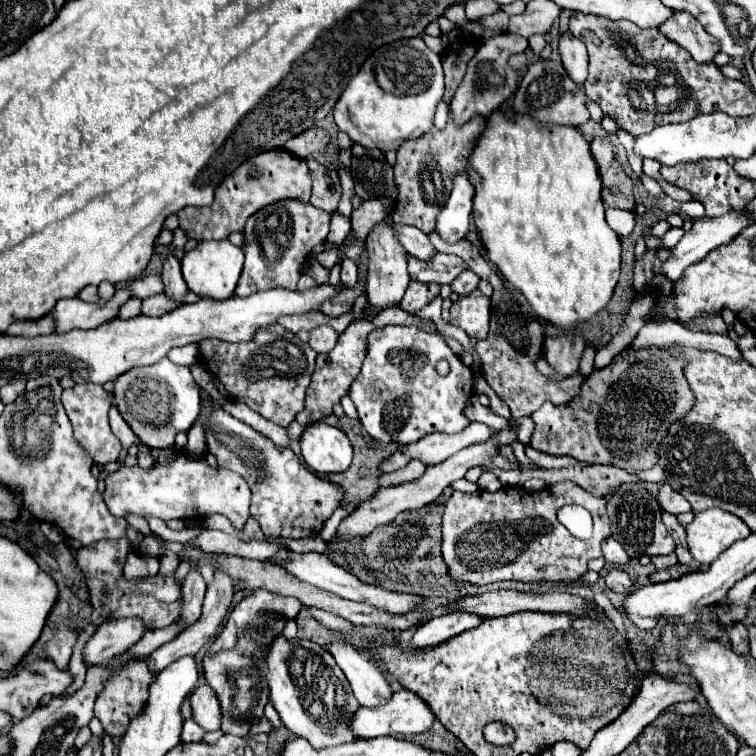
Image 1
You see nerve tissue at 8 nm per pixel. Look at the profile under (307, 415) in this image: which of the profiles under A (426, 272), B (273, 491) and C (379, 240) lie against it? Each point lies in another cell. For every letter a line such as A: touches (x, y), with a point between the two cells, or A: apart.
A: apart
B: apart
C: touches (388, 308)

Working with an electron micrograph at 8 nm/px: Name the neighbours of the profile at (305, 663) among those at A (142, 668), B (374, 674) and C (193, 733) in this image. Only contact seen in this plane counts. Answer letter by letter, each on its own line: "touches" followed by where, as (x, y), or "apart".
A: apart
B: touches (344, 675)
C: apart

